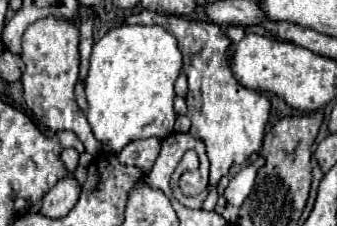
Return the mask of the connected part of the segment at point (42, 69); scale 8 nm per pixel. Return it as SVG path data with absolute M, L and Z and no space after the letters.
M45 17L27 27L23 35L23 53L21 59L25 63L25 71L21 75L25 103L31 113L53 131L73 131L81 143L89 149L91 155L101 153L101 143L93 137L93 131L85 119L85 113L75 103L73 87L79 77L79 29L63 19Z

